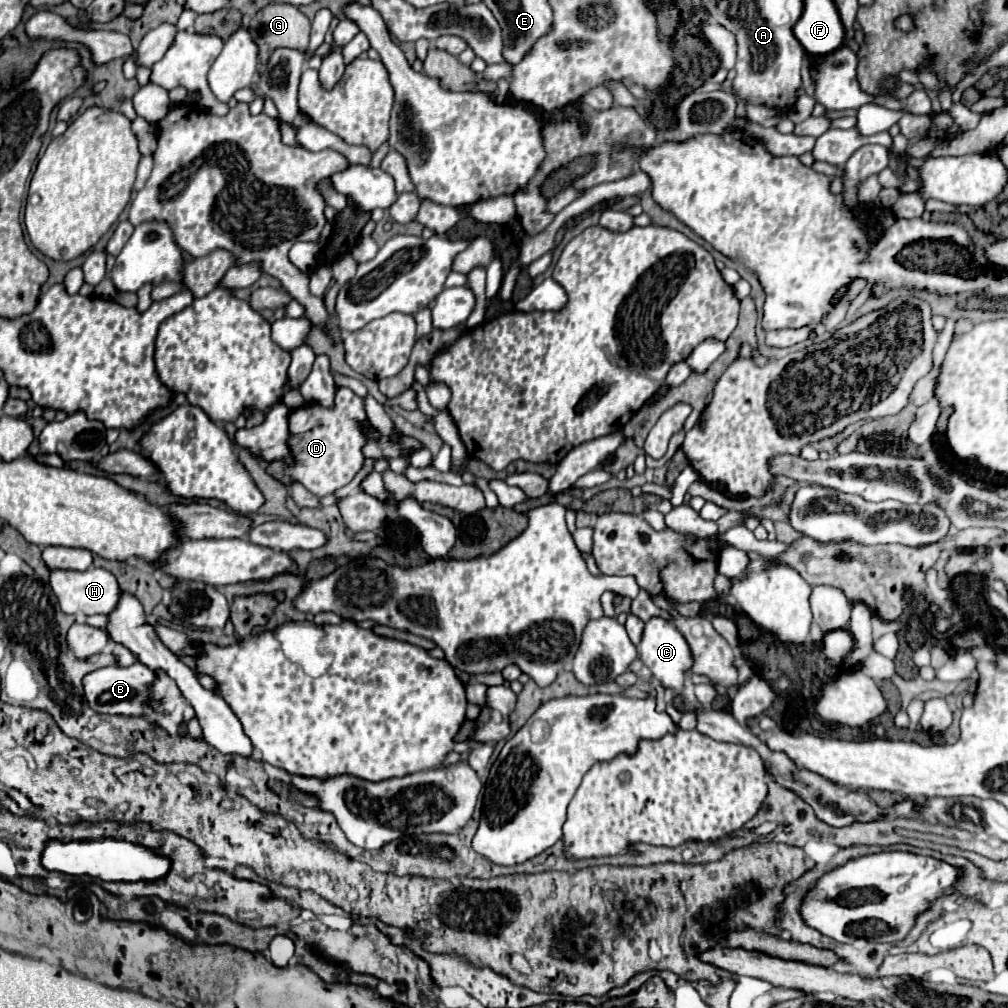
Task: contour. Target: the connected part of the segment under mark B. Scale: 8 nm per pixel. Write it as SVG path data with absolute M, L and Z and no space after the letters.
M134 662L128 668L122 666L106 666L96 672L90 672L84 678L84 694L92 710L98 714L122 714L122 716L142 716L146 712L146 686L154 682L154 672L148 670L142 662Z

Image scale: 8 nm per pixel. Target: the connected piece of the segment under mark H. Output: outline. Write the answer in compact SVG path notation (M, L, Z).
M90 568L84 572L76 570L50 570L50 586L60 602L64 614L110 614L118 602L120 588L116 578L104 568Z

